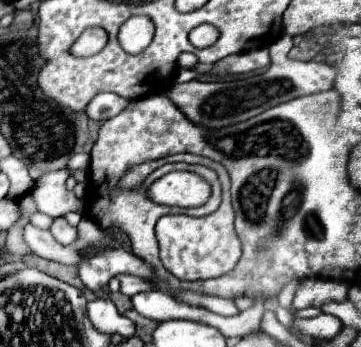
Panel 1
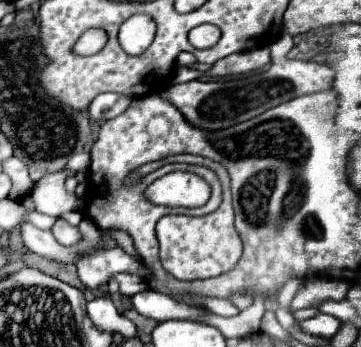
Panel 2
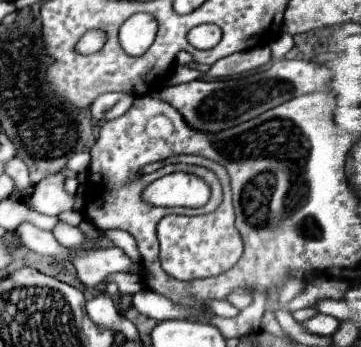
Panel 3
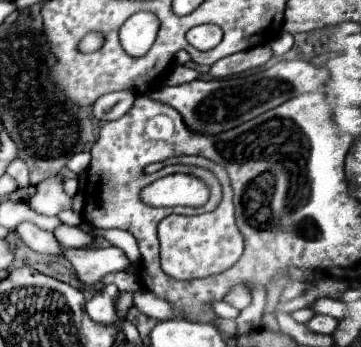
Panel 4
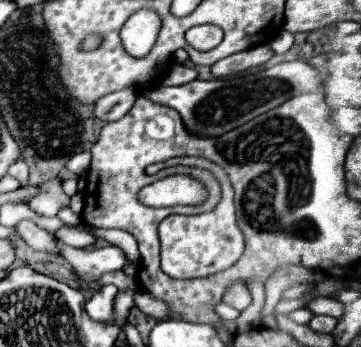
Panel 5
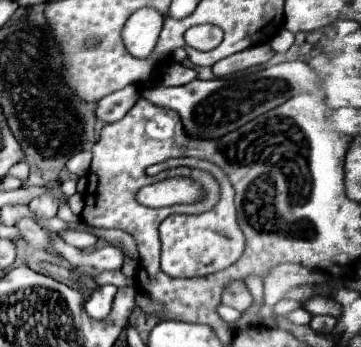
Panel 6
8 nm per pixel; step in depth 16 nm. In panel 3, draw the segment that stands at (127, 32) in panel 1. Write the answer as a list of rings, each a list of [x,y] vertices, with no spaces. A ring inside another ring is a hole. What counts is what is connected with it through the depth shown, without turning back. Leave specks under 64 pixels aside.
[[[134,14],[120,28],[120,44],[130,56],[142,56],[156,40],[158,20],[152,14]]]

